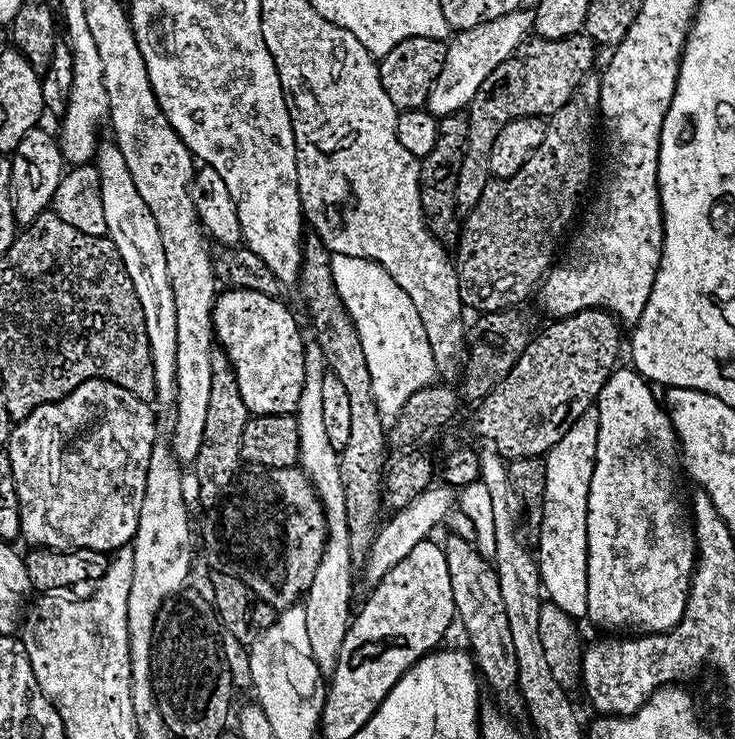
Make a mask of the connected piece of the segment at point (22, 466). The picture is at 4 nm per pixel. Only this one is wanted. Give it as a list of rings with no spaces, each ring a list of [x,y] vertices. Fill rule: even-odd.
[[[97,378],[82,382],[82,386],[78,386],[61,400],[52,400],[48,404],[38,406],[27,418],[19,421],[9,431],[6,447],[10,454],[10,466],[14,466],[14,482],[20,503],[20,536],[23,539],[28,539],[29,545],[57,550],[89,548],[112,554],[117,548],[123,548],[133,543],[138,526],[139,510],[146,490],[147,466],[150,462],[151,448],[158,440],[156,416],[152,413],[152,408],[153,405],[149,401],[130,394],[130,390],[126,390],[109,380]]]

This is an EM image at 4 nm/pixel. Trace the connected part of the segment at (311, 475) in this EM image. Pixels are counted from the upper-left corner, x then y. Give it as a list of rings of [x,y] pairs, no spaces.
[[[315,338],[305,339],[304,381],[302,394],[298,398],[298,406],[294,413],[298,422],[298,438],[300,439],[298,464],[304,469],[304,473],[322,502],[328,537],[324,543],[322,562],[318,562],[318,570],[314,570],[314,582],[310,582],[308,591],[302,597],[302,603],[306,610],[306,630],[309,632],[310,650],[314,654],[314,662],[318,662],[321,673],[331,674],[336,669],[338,654],[342,650],[342,642],[348,633],[350,613],[353,611],[352,571],[354,571],[354,565],[350,550],[346,494],[340,473],[340,457],[334,450],[334,446],[330,446],[330,438],[326,434],[326,414],[322,410],[322,378],[325,371],[322,346]]]

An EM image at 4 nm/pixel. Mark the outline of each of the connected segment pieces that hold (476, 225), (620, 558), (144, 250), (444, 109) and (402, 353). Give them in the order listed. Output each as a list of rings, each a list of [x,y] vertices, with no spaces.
[[[589,74],[566,106],[547,121],[547,138],[522,170],[505,180],[489,179],[482,198],[463,217],[454,263],[465,309],[473,308],[476,314],[512,310],[539,289],[557,259],[556,247],[568,223],[592,184],[592,135],[596,124],[598,128],[599,102],[600,76]]]
[[[628,366],[617,367],[616,371],[612,373],[612,377],[606,382],[606,386],[602,386],[600,391],[600,398],[598,401],[598,411],[600,413],[600,437],[598,438],[598,446],[596,447],[596,465],[594,466],[594,474],[590,478],[590,494],[588,495],[588,615],[589,621],[593,620],[600,628],[636,628],[632,630],[639,630],[644,634],[651,634],[654,632],[669,632],[669,630],[676,625],[682,618],[682,614],[686,610],[686,602],[688,601],[688,589],[692,587],[692,569],[696,567],[696,550],[694,547],[694,536],[690,531],[690,520],[680,508],[672,509],[675,506],[676,500],[676,464],[678,468],[678,441],[676,439],[676,431],[672,428],[672,422],[668,418],[667,411],[662,407],[658,396],[655,396],[653,385],[645,380],[639,372],[633,370]]]
[[[107,138],[97,143],[94,163],[99,172],[99,193],[102,212],[106,219],[106,234],[118,250],[126,272],[134,284],[139,305],[146,322],[147,342],[150,346],[151,364],[155,372],[157,405],[171,409],[176,403],[177,374],[177,318],[175,317],[173,287],[167,273],[166,252],[163,249],[161,231],[154,221],[149,206],[138,194],[137,186],[126,167],[122,152],[115,141]]]
[[[521,6],[510,14],[502,14],[490,22],[482,22],[478,26],[466,29],[465,32],[456,32],[447,41],[446,62],[442,66],[442,74],[438,74],[428,95],[427,111],[439,118],[467,109],[474,94],[478,94],[482,82],[486,82],[489,74],[502,62],[506,62],[506,58],[512,56],[512,51],[519,44],[529,39],[533,31],[533,13],[529,9],[527,12],[526,8]]]
[[[335,254],[332,273],[334,286],[350,318],[354,318],[358,338],[362,338],[376,405],[385,417],[395,417],[406,406],[410,394],[429,387],[438,376],[430,342],[426,342],[426,330],[422,330],[422,318],[418,318],[418,310],[406,290],[402,290],[380,264],[366,258]]]

